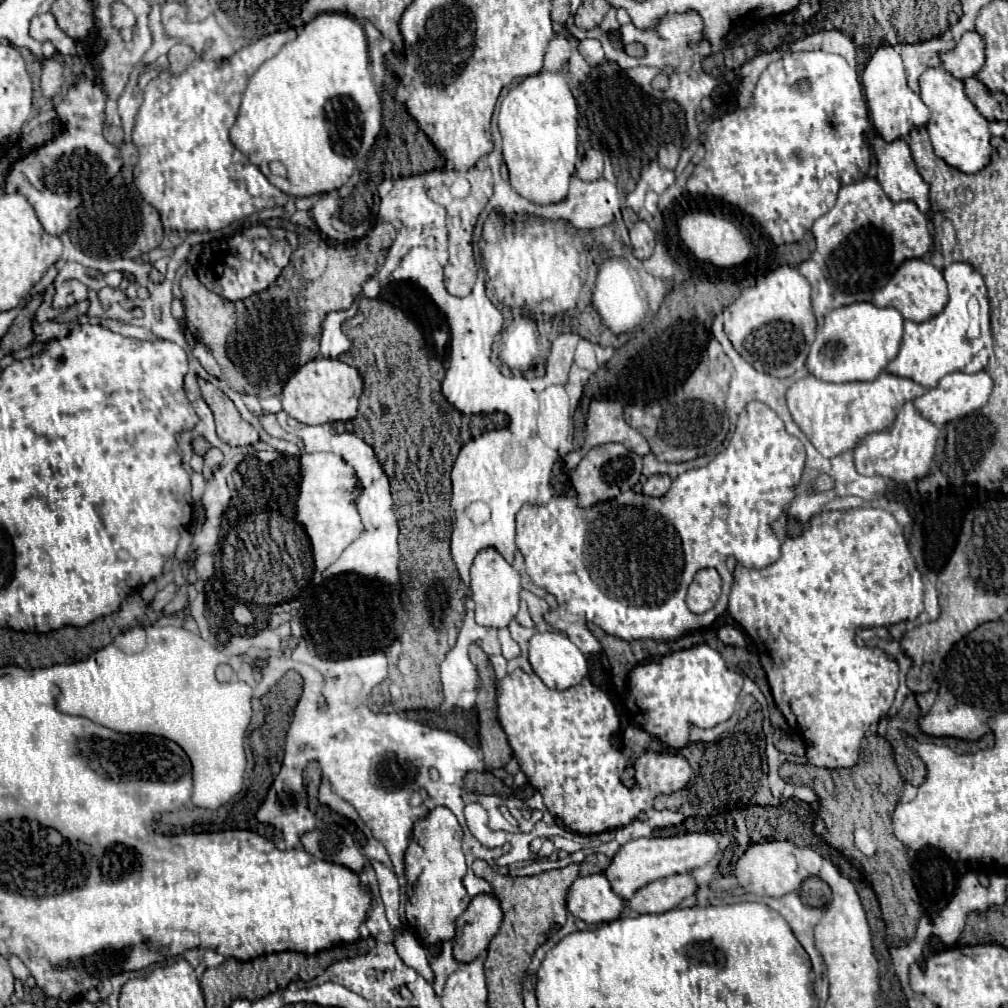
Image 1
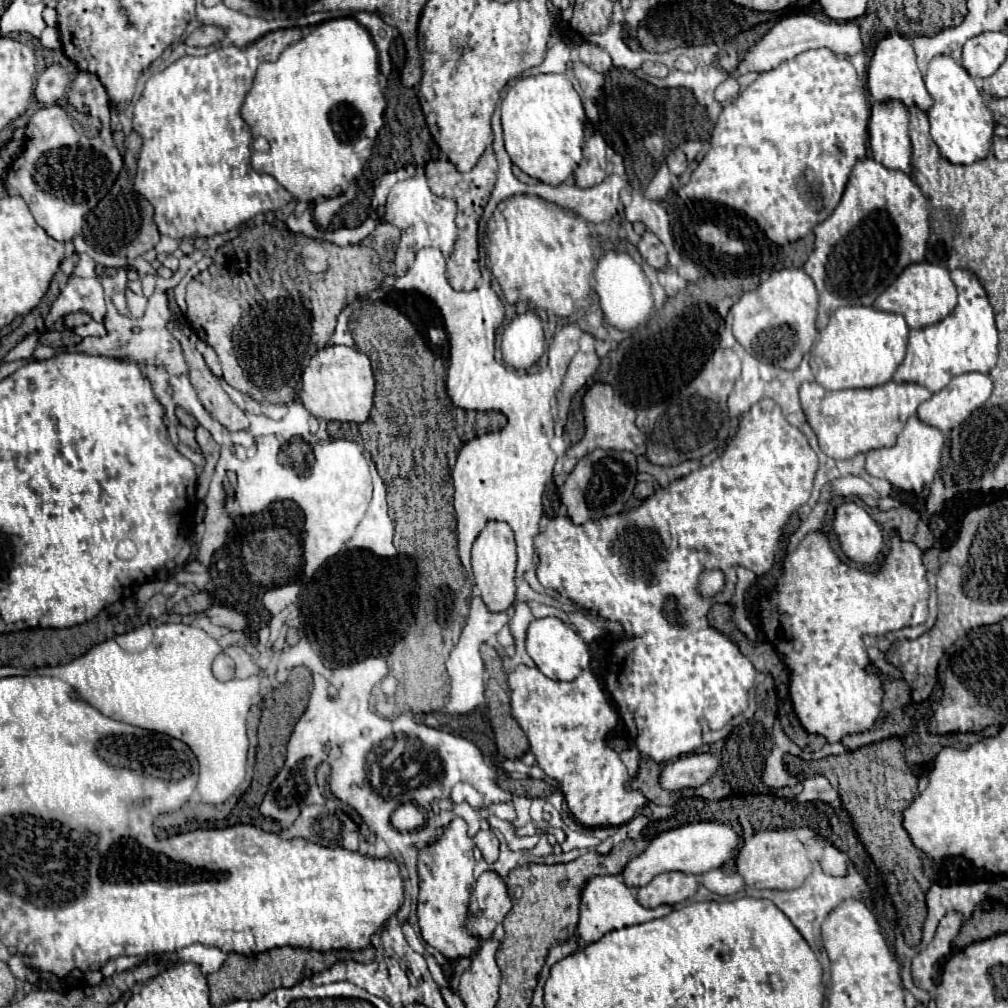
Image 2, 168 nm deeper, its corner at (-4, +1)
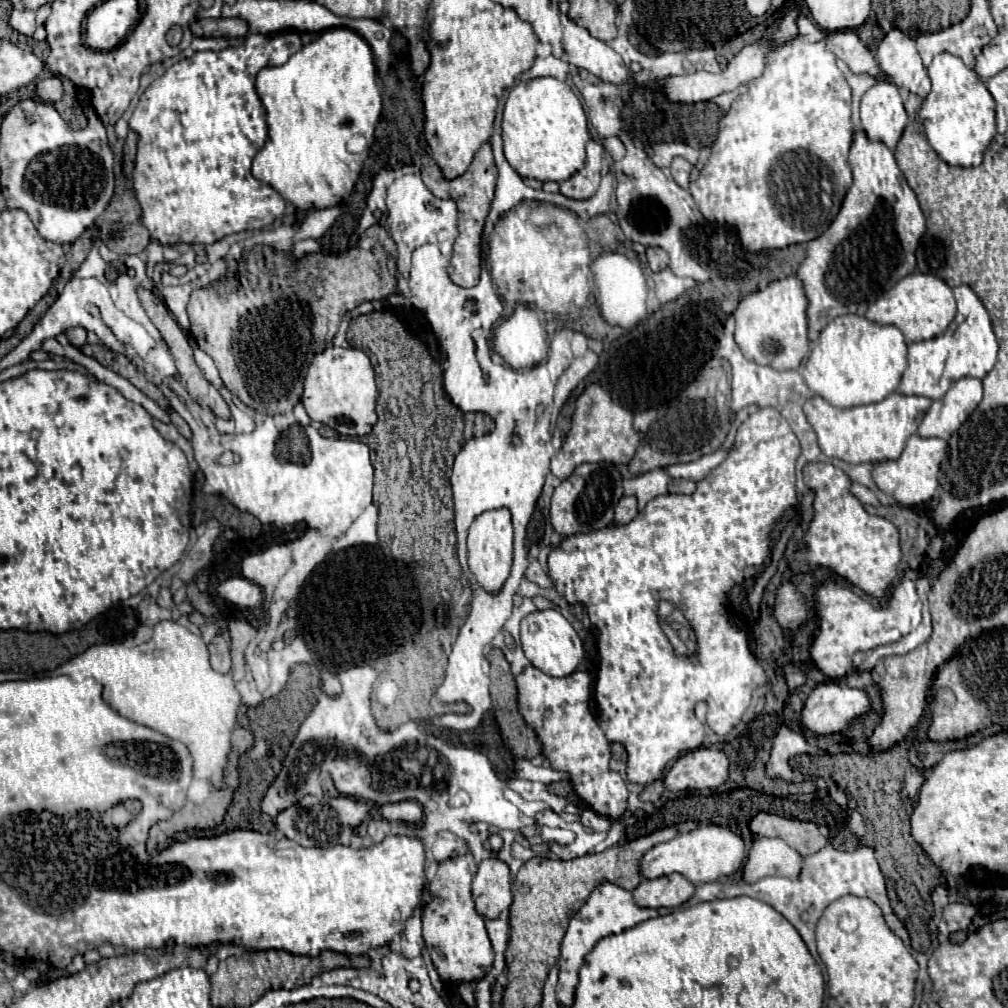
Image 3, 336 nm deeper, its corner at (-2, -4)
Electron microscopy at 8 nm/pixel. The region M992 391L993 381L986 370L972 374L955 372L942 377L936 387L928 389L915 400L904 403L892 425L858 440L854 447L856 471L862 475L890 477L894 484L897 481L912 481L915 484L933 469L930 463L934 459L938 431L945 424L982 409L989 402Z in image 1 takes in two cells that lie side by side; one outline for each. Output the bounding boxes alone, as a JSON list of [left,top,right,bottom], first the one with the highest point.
[[914,370,993,428],[854,401,941,484]]

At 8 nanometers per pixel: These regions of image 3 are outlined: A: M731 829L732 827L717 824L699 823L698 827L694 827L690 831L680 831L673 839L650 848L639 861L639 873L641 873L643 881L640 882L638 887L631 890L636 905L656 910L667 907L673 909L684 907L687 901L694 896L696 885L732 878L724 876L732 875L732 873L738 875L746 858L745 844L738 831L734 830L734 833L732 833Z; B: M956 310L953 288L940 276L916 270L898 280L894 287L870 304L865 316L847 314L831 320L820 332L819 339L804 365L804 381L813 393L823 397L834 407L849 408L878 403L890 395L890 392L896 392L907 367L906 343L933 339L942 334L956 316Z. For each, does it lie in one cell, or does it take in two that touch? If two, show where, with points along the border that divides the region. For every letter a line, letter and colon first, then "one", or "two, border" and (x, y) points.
A: two, border (643, 879), (678, 872), (695, 885)
B: two, border (865, 315), (868, 319), (881, 324), (893, 324), (907, 342)

